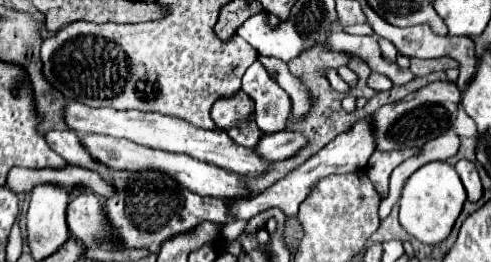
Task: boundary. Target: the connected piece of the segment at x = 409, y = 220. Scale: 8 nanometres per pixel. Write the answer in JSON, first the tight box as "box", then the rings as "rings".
{"box":[399,163,467,245],"rings":[[[427,163],[425,167],[417,169],[403,187],[399,199],[399,223],[417,241],[427,245],[439,243],[451,233],[465,199],[467,195],[455,167],[449,163]]]}

